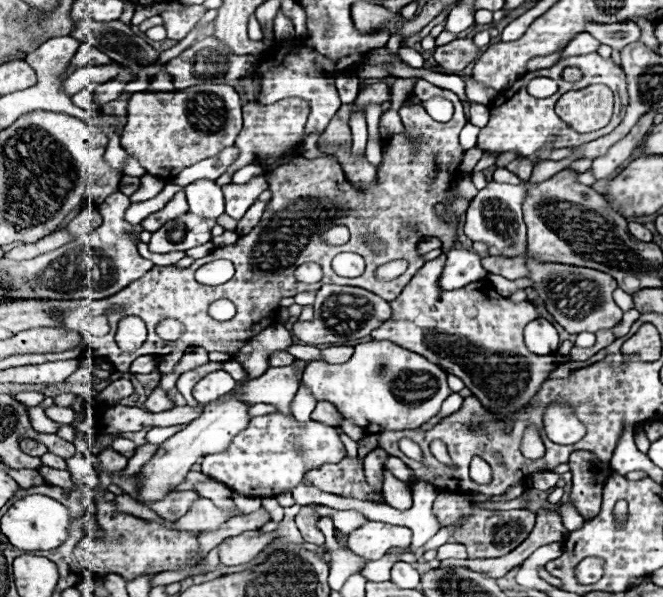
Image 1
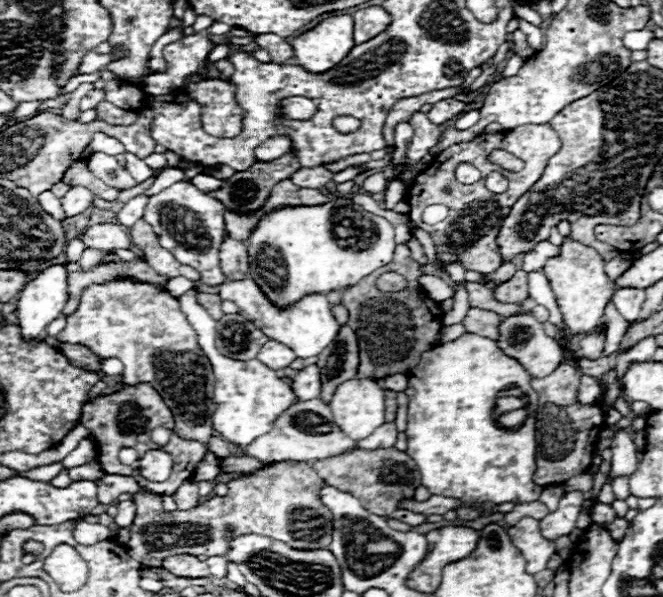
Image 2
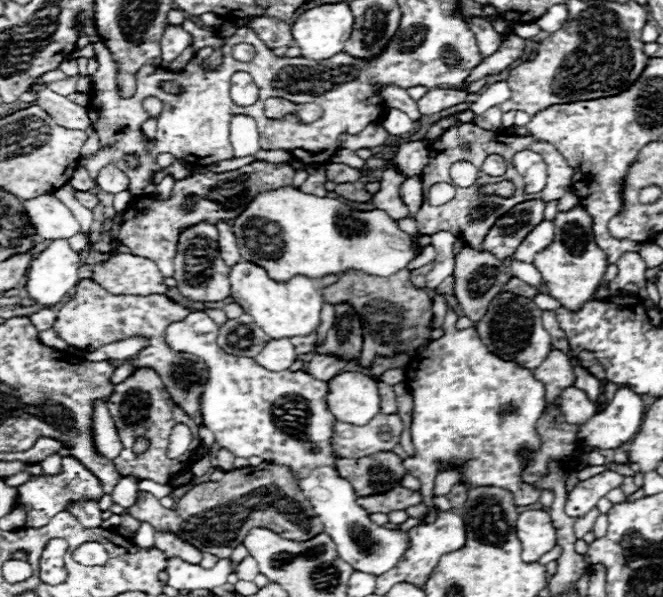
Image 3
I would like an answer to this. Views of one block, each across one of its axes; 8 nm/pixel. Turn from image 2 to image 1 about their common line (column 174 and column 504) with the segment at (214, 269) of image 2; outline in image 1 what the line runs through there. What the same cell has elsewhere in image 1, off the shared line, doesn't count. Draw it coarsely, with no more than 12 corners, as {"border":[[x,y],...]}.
{"border":[[490,180],[464,234],[492,256],[522,256],[524,184]]}

